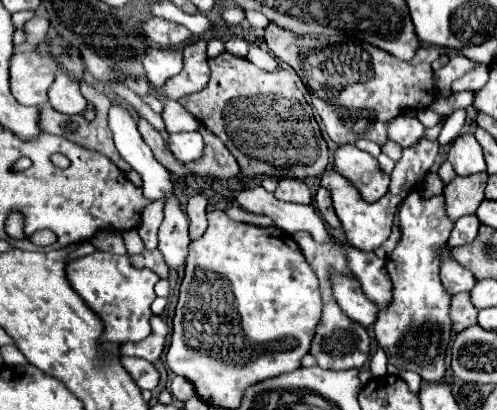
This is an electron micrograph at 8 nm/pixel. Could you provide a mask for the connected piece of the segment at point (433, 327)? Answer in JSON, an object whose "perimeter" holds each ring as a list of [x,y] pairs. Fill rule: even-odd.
{"perimeter":[[[411,190],[407,198],[399,204],[397,208],[397,218],[399,218],[399,228],[401,228],[401,240],[387,258],[387,272],[393,282],[393,300],[379,312],[379,318],[373,326],[375,338],[379,346],[385,350],[389,364],[393,364],[399,370],[413,370],[420,374],[425,382],[439,382],[445,375],[445,352],[447,344],[451,340],[451,318],[449,318],[449,306],[451,306],[451,296],[445,292],[441,280],[439,280],[439,258],[435,250],[439,250],[443,244],[447,244],[449,234],[453,230],[453,222],[447,220],[445,208],[443,208],[443,196],[431,196],[423,198],[419,190]],[[405,358],[421,358],[421,362],[411,362]]]}

